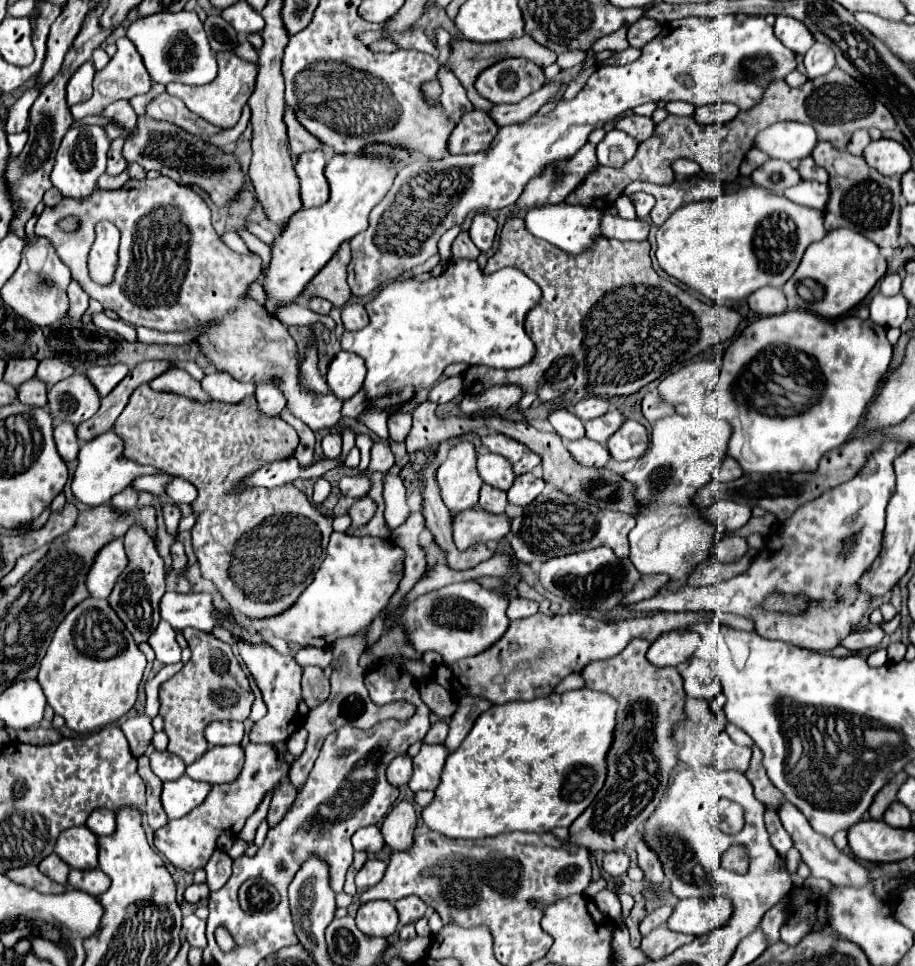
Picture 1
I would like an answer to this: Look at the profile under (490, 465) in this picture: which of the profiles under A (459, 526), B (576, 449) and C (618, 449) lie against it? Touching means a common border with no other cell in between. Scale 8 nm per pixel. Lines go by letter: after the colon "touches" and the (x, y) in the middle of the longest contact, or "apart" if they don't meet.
A: apart
B: apart
C: apart

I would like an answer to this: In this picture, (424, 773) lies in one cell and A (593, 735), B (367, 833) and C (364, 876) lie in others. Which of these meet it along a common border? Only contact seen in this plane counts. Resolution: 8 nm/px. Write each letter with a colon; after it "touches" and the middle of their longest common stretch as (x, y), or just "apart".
A: touches (441, 773)
B: apart
C: apart

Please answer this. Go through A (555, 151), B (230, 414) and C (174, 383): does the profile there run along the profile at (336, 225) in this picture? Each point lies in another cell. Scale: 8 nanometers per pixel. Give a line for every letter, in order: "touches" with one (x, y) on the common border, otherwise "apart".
A: touches (377, 203)
B: apart
C: apart

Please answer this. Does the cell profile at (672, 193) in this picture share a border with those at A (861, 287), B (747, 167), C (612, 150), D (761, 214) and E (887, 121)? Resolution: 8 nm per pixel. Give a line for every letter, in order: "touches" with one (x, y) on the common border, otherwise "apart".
A: apart
B: apart
C: apart
D: touches (689, 203)
E: touches (649, 182)

